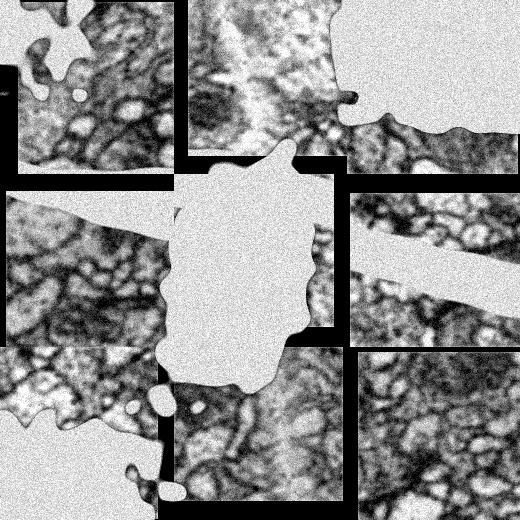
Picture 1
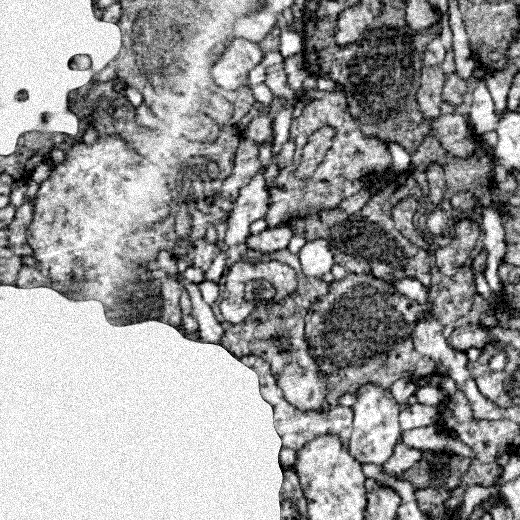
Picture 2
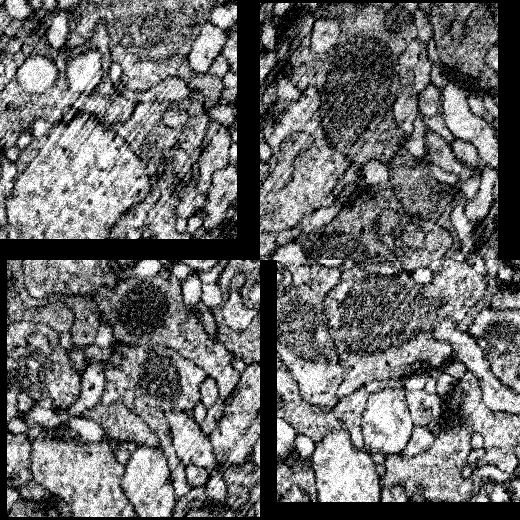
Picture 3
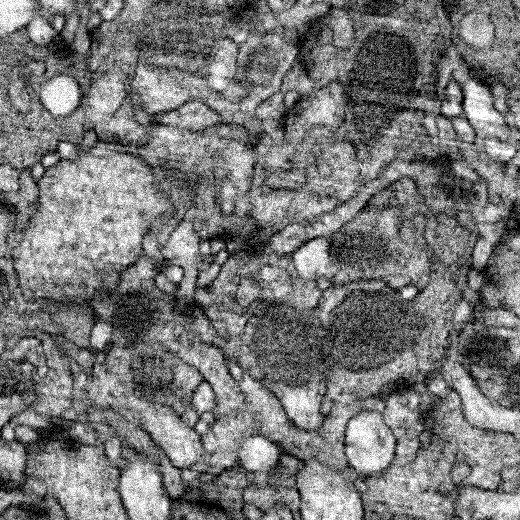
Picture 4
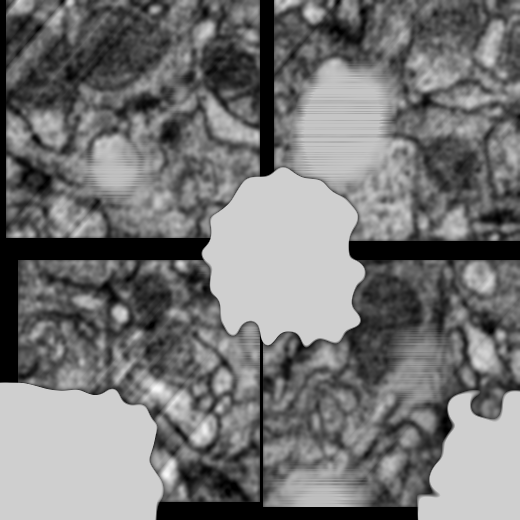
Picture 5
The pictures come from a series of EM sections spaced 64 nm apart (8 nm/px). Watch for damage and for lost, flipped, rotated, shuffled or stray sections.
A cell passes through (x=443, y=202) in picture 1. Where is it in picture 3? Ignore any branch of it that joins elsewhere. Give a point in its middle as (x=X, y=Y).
(x=209, y=45)

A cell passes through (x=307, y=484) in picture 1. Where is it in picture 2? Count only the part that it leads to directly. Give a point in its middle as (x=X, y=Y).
(x=495, y=235)

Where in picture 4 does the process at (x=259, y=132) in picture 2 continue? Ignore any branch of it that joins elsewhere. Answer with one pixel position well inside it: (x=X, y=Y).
(x=232, y=132)

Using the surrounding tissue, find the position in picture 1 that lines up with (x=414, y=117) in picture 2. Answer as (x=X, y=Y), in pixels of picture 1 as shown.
(x=424, y=405)

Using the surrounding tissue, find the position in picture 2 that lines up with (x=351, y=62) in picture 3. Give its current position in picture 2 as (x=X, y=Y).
(x=376, y=51)

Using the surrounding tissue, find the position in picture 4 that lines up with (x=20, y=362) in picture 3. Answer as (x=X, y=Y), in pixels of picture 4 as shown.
(x=14, y=366)

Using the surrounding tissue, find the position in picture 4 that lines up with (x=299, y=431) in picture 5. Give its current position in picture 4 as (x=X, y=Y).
(x=296, y=185)

